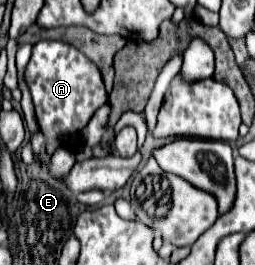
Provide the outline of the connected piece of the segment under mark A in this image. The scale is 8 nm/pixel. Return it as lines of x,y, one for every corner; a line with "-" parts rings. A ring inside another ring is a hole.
63,41
35,43
25,79
31,87
37,121
43,135
47,137
49,153
59,147
59,135
77,135
83,127
87,127
93,113
107,103
107,91
99,67
79,49

